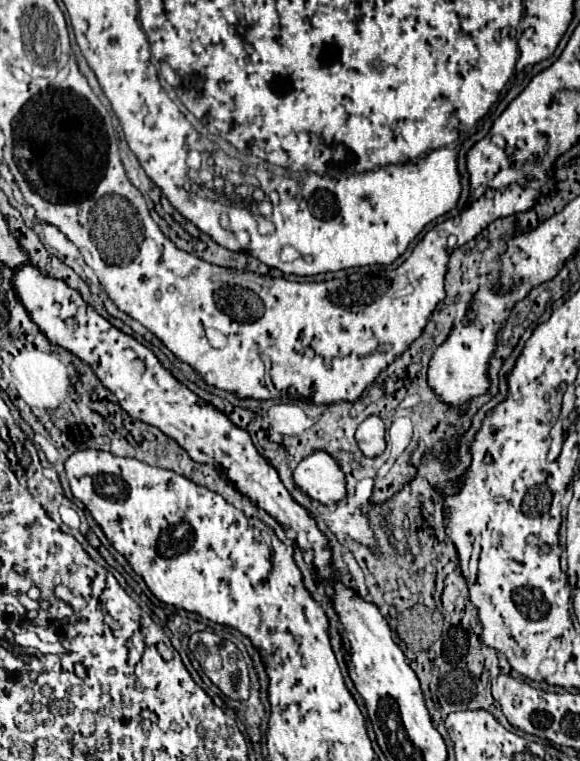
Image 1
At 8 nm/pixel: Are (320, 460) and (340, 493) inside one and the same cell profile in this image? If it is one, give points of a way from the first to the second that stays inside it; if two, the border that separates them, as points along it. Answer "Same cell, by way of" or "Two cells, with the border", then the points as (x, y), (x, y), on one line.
Same cell, by way of (325, 478)

